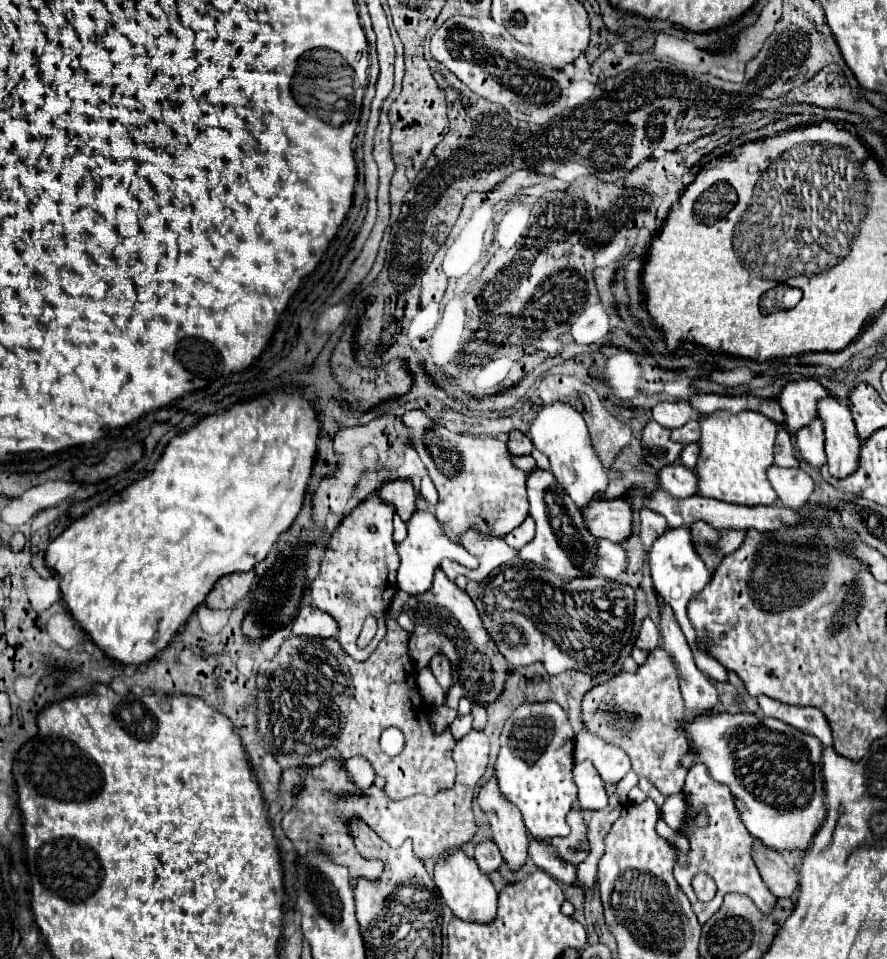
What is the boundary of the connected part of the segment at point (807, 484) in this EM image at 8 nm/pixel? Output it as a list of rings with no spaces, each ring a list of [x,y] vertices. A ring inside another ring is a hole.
[[[769,466],[767,478],[769,478],[773,490],[777,492],[779,500],[783,502],[783,506],[793,508],[793,510],[799,510],[801,504],[807,502],[813,492],[813,480],[801,468]]]

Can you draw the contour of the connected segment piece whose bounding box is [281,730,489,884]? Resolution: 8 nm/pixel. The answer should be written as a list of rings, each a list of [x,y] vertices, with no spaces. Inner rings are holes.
[[[471,730],[467,736],[457,740],[453,748],[453,760],[457,764],[455,788],[445,790],[433,798],[421,794],[403,800],[389,800],[385,792],[375,786],[369,790],[357,790],[353,782],[349,782],[341,762],[323,762],[321,766],[305,770],[305,788],[295,798],[293,808],[283,816],[283,832],[299,854],[305,854],[315,846],[329,852],[337,864],[345,864],[349,868],[353,884],[359,876],[375,880],[383,870],[381,862],[367,862],[355,850],[349,836],[349,820],[355,816],[363,818],[381,839],[388,840],[390,844],[402,843],[410,838],[415,842],[415,852],[421,860],[437,860],[449,850],[469,842],[477,832],[471,800],[489,762],[489,740],[485,734]]]

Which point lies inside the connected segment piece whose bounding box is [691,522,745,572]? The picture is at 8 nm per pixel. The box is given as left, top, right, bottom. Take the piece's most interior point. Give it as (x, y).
(712, 544)

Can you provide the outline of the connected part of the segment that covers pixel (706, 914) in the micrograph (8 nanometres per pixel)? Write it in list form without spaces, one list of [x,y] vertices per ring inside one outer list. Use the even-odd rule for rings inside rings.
[[[695,764],[689,768],[689,774],[687,774],[687,782],[685,782],[685,798],[689,798],[687,802],[687,826],[685,830],[681,830],[681,834],[685,834],[691,842],[691,852],[687,856],[683,856],[681,852],[677,852],[677,866],[675,866],[675,878],[679,882],[679,886],[685,890],[685,894],[689,896],[691,904],[693,904],[693,910],[699,918],[701,924],[705,924],[715,912],[717,908],[721,906],[723,902],[723,896],[729,894],[729,892],[741,892],[741,894],[747,894],[759,910],[763,910],[765,914],[773,908],[773,902],[777,902],[777,898],[769,892],[769,888],[763,884],[759,872],[757,872],[757,866],[751,858],[751,846],[755,842],[755,838],[745,830],[745,826],[741,824],[741,820],[737,818],[737,810],[733,806],[733,796],[731,796],[731,790],[725,786],[725,784],[719,784],[715,782],[707,768],[701,766],[701,764]],[[705,806],[707,808],[707,814],[709,814],[709,828],[707,830],[691,830],[691,820],[693,820],[693,814],[697,808]],[[697,874],[709,874],[715,884],[717,884],[717,894],[711,902],[701,902],[695,892],[693,892],[693,886],[691,886],[691,880],[697,876]]]

